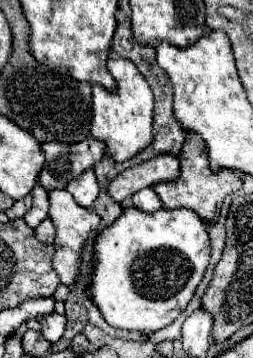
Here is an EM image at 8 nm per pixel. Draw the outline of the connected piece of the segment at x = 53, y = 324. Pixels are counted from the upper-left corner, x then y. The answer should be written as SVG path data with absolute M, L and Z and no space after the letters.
M50 314L44 318L42 322L42 336L48 340L48 342L58 342L64 334L64 326L66 326L66 316L60 316L60 314Z

